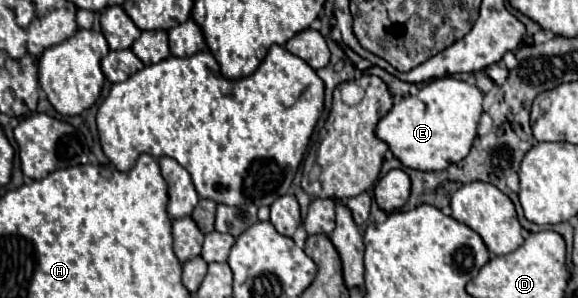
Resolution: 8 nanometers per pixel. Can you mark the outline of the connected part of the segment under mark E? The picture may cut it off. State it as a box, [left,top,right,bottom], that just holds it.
[376,78,484,172]

